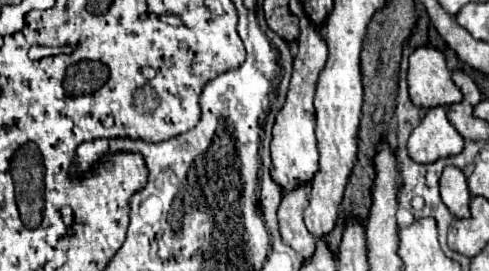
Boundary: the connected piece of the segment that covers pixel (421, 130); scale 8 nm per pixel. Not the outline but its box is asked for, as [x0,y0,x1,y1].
[408,107,464,163]

